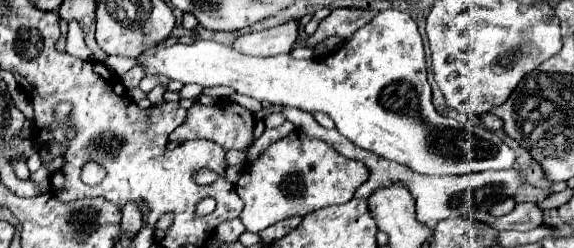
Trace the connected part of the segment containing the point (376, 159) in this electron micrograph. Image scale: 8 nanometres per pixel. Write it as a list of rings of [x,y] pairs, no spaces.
[[[283,106],[281,114],[283,114],[285,120],[293,122],[297,130],[303,130],[305,134],[309,134],[313,138],[325,140],[327,144],[331,144],[345,158],[353,158],[353,160],[359,160],[365,166],[369,166],[369,180],[363,186],[359,186],[359,190],[355,192],[357,198],[371,196],[377,190],[377,186],[403,184],[411,192],[411,196],[413,196],[413,200],[417,204],[417,220],[423,222],[423,224],[439,222],[439,220],[445,220],[445,218],[467,216],[467,214],[471,214],[471,210],[485,210],[485,212],[489,212],[491,204],[501,202],[505,198],[513,198],[519,192],[519,188],[525,186],[525,182],[523,182],[523,178],[521,178],[521,174],[517,170],[499,170],[499,172],[491,172],[489,170],[489,172],[465,174],[465,176],[425,176],[425,174],[417,174],[417,172],[409,170],[407,166],[403,166],[403,164],[397,164],[393,160],[377,156],[371,150],[363,150],[363,148],[355,146],[353,142],[345,140],[335,128],[327,130],[327,128],[319,126],[311,112],[303,112],[303,110],[297,110],[297,108]]]

